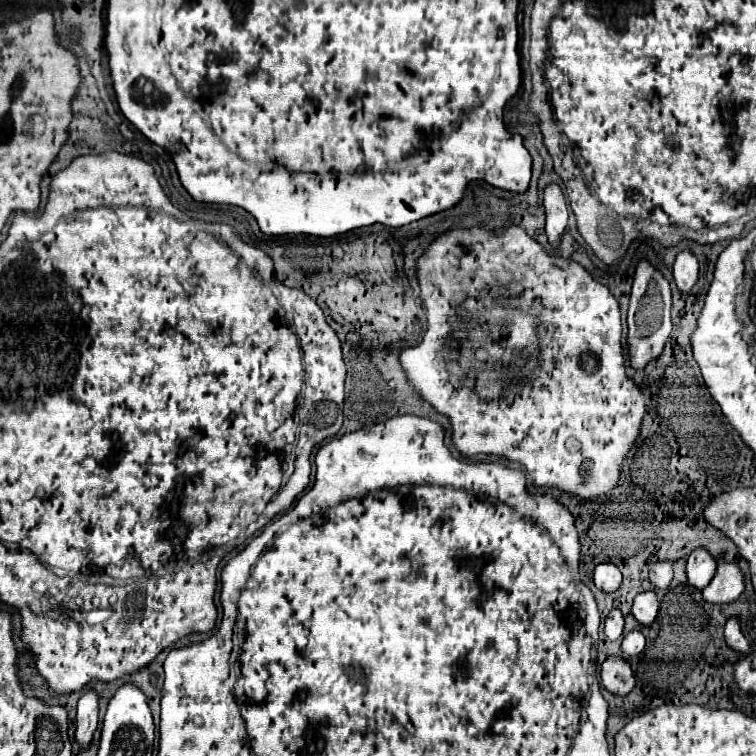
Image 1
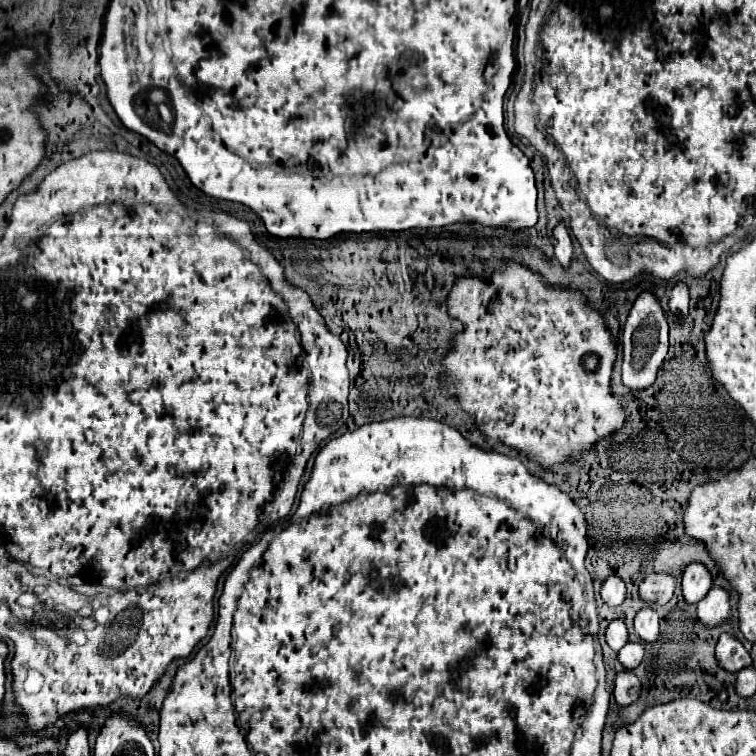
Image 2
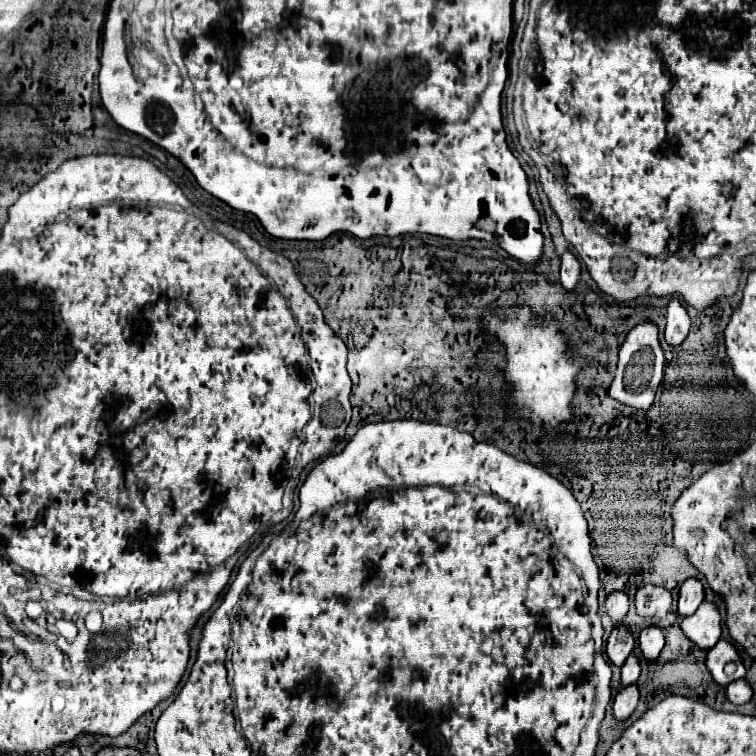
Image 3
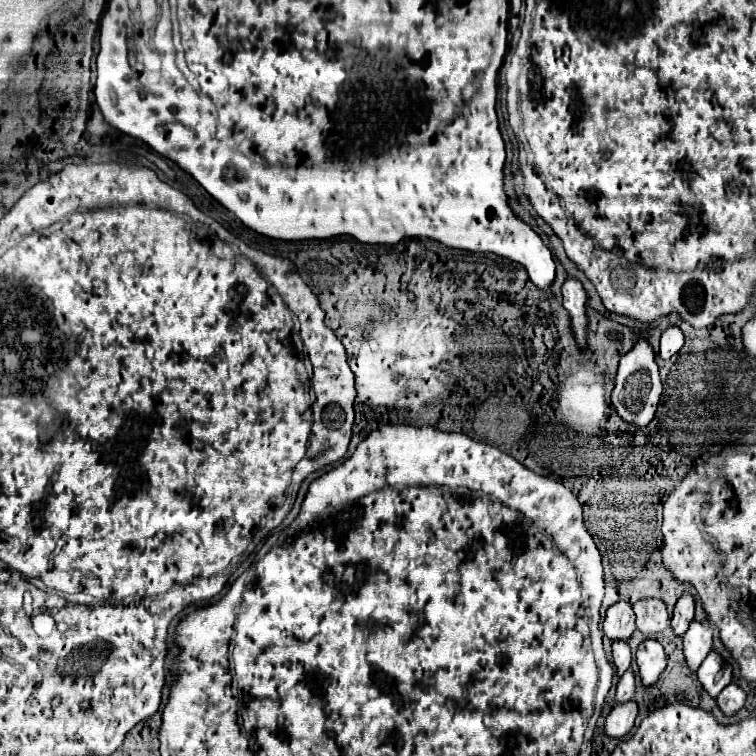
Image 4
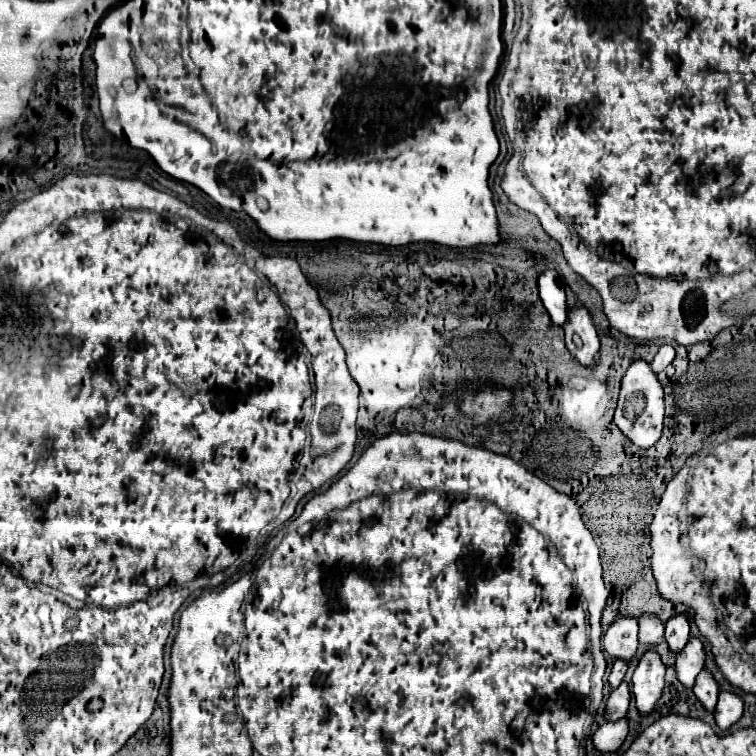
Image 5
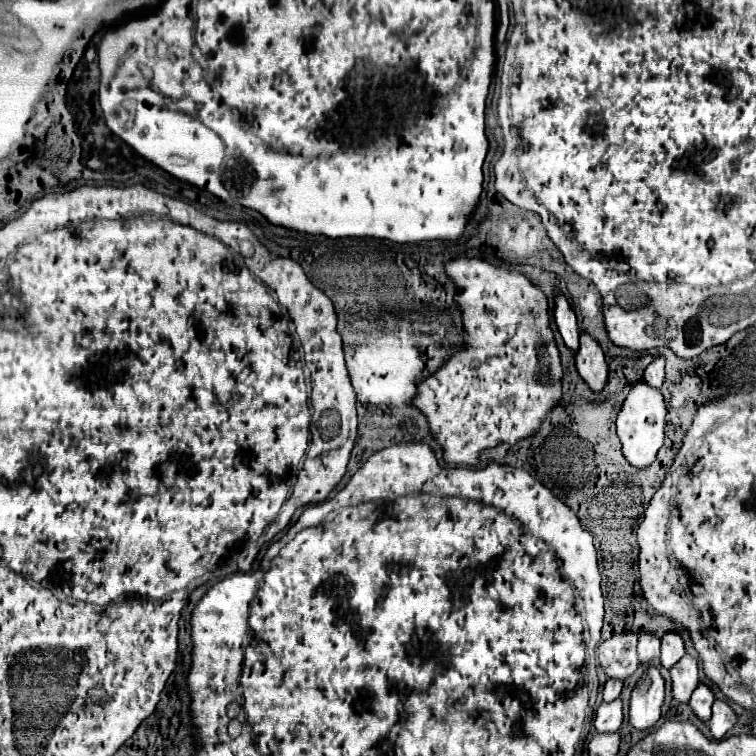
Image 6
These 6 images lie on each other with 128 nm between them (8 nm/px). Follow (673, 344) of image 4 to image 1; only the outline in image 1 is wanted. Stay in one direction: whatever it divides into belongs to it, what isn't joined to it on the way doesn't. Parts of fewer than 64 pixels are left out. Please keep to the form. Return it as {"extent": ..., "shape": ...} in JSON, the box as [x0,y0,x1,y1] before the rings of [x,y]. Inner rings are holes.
{"extent":[674,250,698,294],"shape":[[[684,250],[674,262],[674,282],[682,294],[690,292],[698,280],[698,260],[692,252]]]}

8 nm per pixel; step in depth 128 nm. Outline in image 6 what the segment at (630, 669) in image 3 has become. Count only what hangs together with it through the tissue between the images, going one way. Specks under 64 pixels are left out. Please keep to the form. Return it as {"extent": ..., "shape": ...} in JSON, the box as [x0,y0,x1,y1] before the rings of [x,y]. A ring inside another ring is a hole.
{"extent":[594,698,622,734],"shape":[[[620,698],[614,700],[612,704],[600,704],[600,708],[596,710],[596,718],[594,718],[594,730],[598,734],[612,734],[620,730],[620,724],[622,724]]]}

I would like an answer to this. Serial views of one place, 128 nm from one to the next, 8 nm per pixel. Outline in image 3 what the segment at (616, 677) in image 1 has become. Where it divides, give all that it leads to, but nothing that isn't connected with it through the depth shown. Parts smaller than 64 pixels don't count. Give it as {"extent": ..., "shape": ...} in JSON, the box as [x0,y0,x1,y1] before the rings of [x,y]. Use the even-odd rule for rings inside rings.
{"extent":[612,686,638,720],"shape":[[[632,686],[632,688],[622,688],[616,698],[614,698],[614,704],[612,704],[612,710],[614,710],[614,718],[616,720],[626,720],[634,710],[636,710],[636,704],[638,704],[638,688]]]}

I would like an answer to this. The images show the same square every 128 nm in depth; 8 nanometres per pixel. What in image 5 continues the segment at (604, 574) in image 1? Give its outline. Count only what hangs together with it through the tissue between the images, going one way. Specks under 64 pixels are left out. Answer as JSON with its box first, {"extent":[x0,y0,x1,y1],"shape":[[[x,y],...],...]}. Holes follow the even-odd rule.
{"extent":[602,614,638,662],"shape":[[[620,614],[604,634],[602,644],[604,652],[610,654],[612,658],[630,662],[638,648],[638,622]]]}

